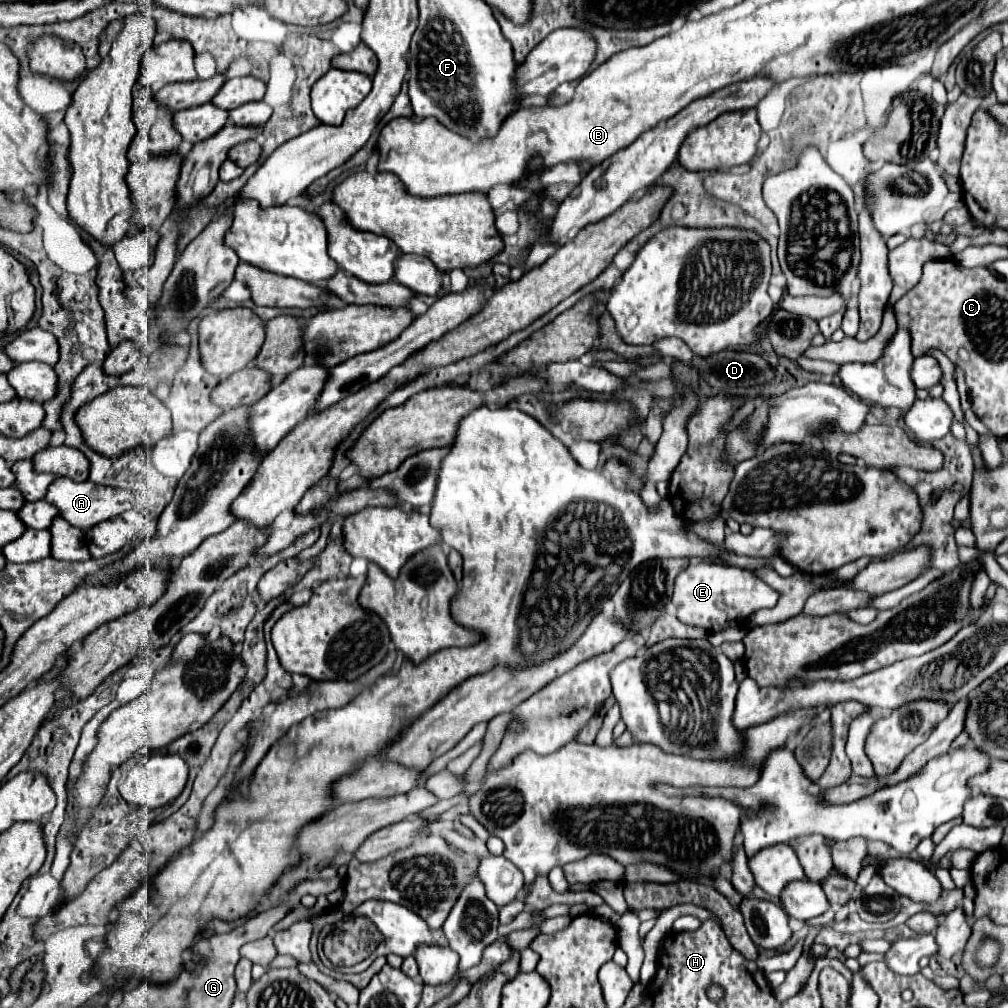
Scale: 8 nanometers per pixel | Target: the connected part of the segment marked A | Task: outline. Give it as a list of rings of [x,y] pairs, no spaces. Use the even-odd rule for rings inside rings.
[[[58,477],[50,487],[48,487],[48,493],[44,497],[48,503],[52,503],[60,515],[74,527],[78,529],[88,529],[100,521],[106,521],[106,519],[112,519],[116,515],[122,515],[124,511],[132,509],[134,505],[134,495],[128,493],[128,491],[122,491],[122,489],[114,489],[114,487],[104,487],[104,485],[96,485],[92,481],[82,481],[82,483],[76,483],[68,477]]]

